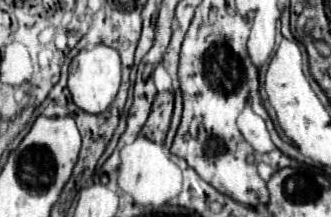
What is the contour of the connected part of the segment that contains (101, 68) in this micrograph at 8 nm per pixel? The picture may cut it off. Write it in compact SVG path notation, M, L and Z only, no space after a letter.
M104 44L80 50L70 62L68 88L72 94L72 102L80 110L88 114L104 112L114 102L118 88L120 88L120 54L114 52L114 48L104 46Z

